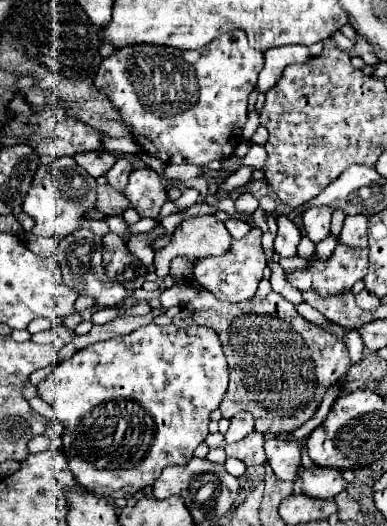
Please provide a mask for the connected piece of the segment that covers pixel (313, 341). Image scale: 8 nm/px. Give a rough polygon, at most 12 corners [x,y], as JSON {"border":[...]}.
{"border":[[278,292],[198,296],[172,322],[218,332],[224,418],[290,434],[352,366]]}

